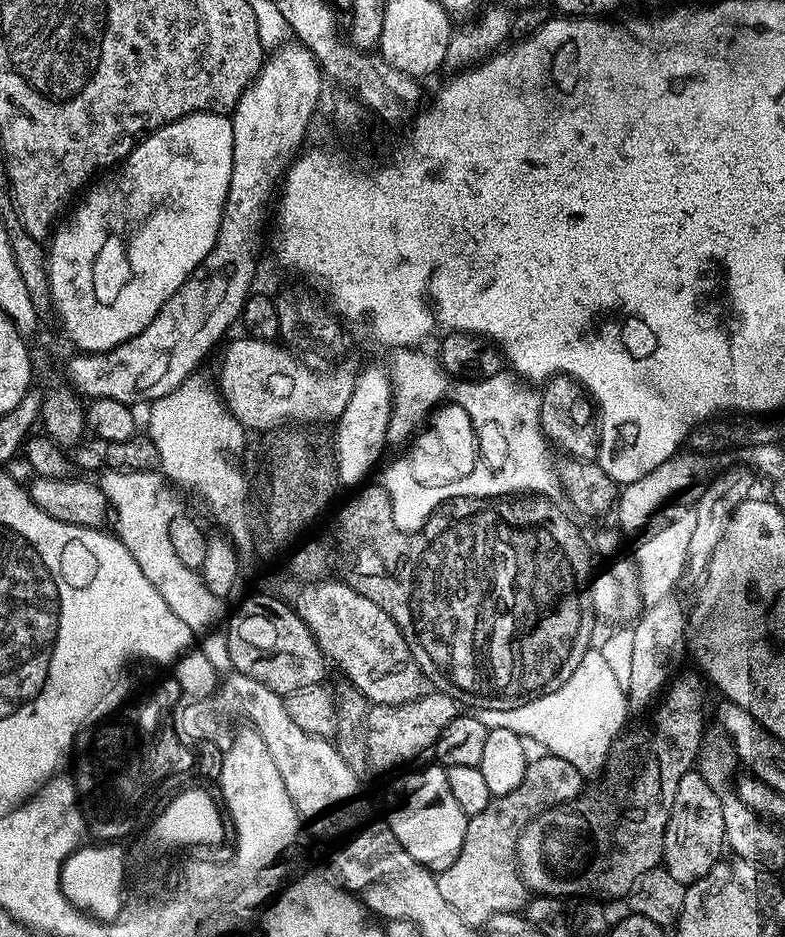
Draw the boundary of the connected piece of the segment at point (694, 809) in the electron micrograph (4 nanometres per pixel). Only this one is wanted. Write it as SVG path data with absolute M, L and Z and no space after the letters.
M698 770L683 774L675 791L674 804L666 822L662 867L686 886L710 874L713 866L725 855L726 822L724 800L720 794L710 786L708 776Z

